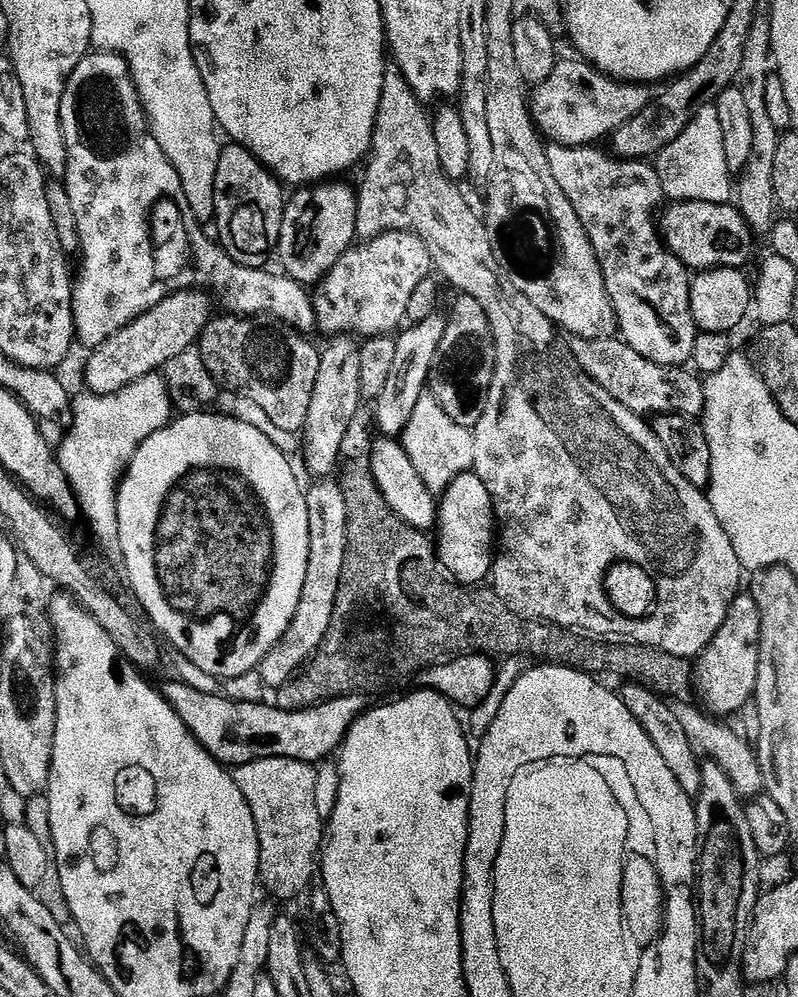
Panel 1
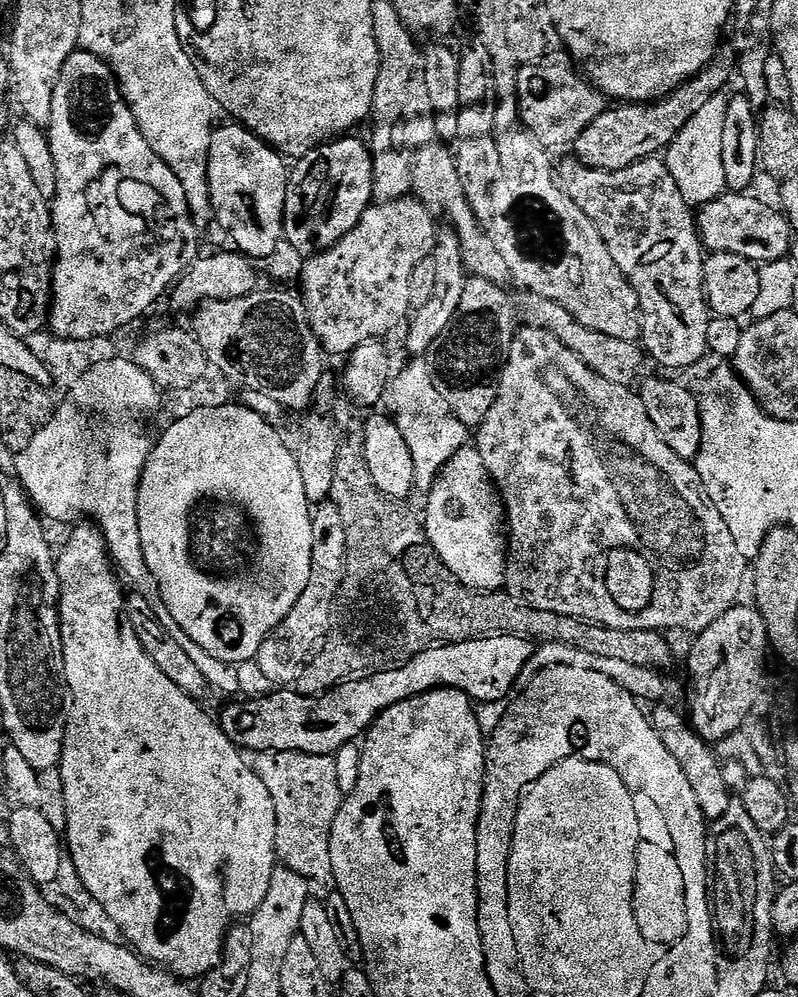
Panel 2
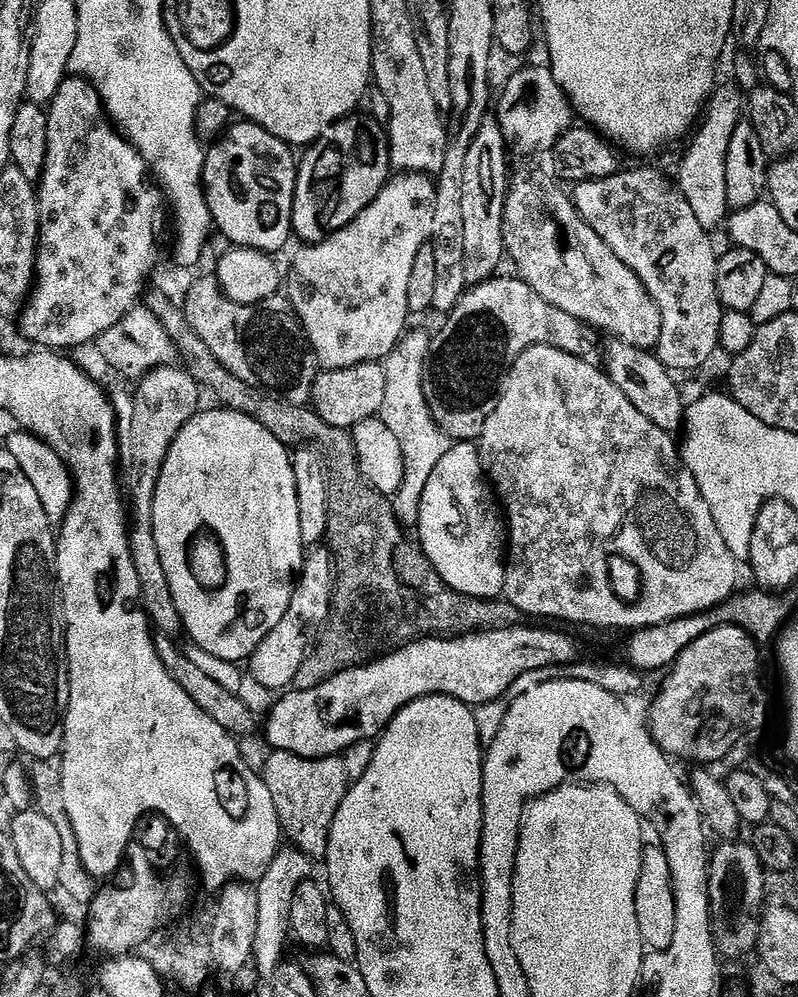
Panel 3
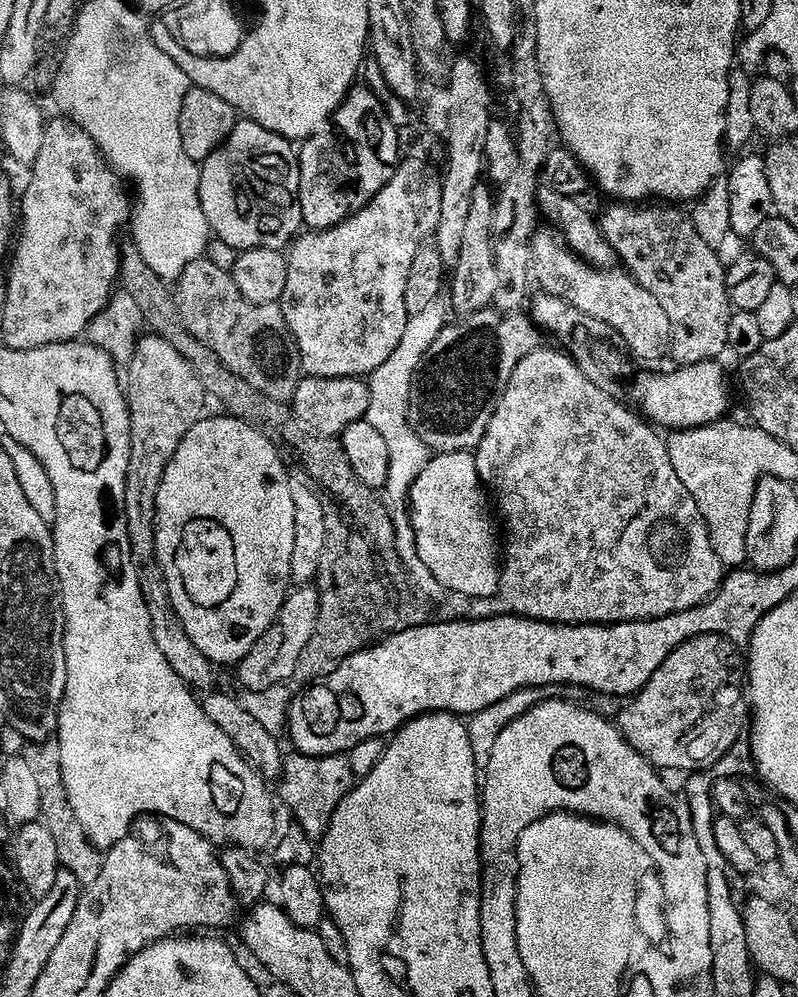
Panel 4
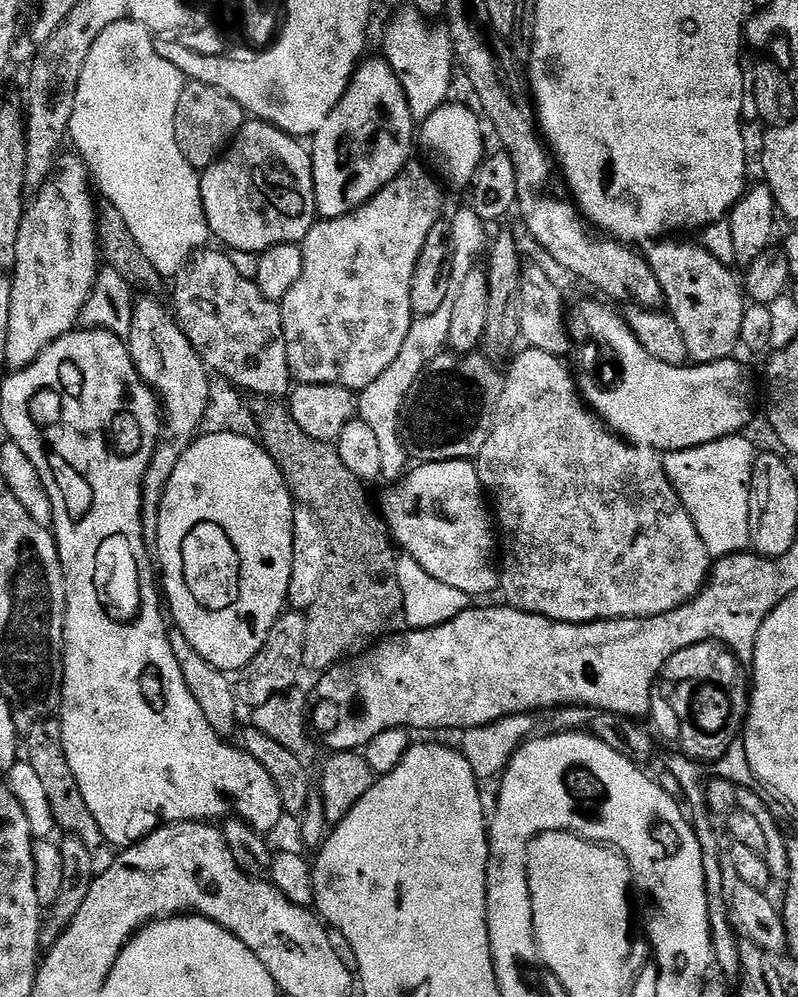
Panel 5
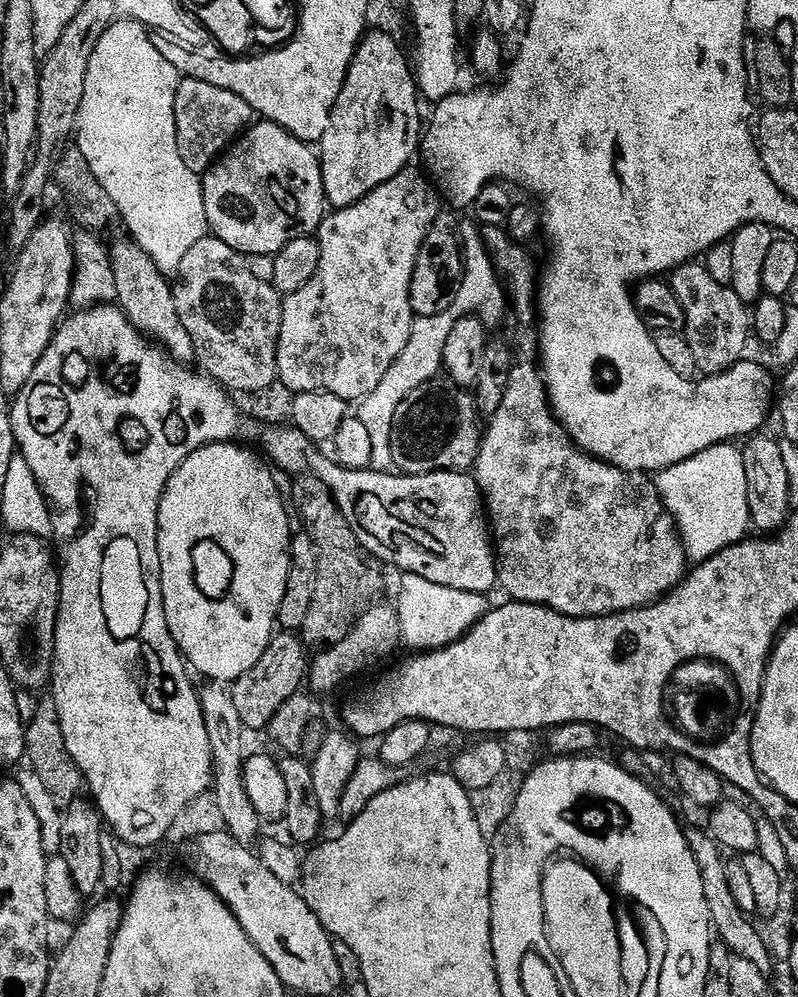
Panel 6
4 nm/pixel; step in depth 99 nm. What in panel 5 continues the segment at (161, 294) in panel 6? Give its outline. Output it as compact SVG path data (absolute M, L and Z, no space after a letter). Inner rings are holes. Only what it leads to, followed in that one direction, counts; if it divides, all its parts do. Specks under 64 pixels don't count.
M146 294L135 301L133 324L126 337L128 352L131 354L135 368L144 382L150 385L161 402L164 418L164 429L161 443L151 458L151 464L143 478L143 540L150 552L157 548L158 518L160 506L169 485L170 475L178 464L185 450L201 431L207 404L209 388L212 381L209 369L204 360L186 338L184 331L175 320L175 315L153 295Z

